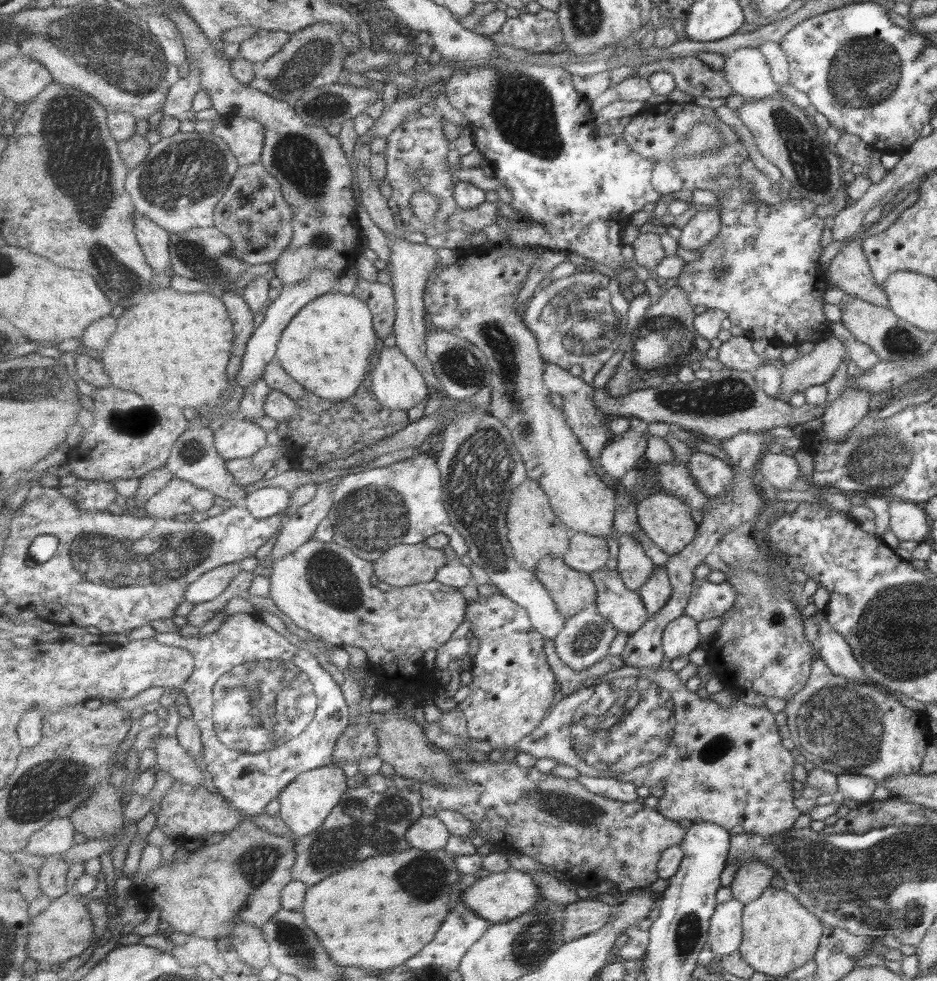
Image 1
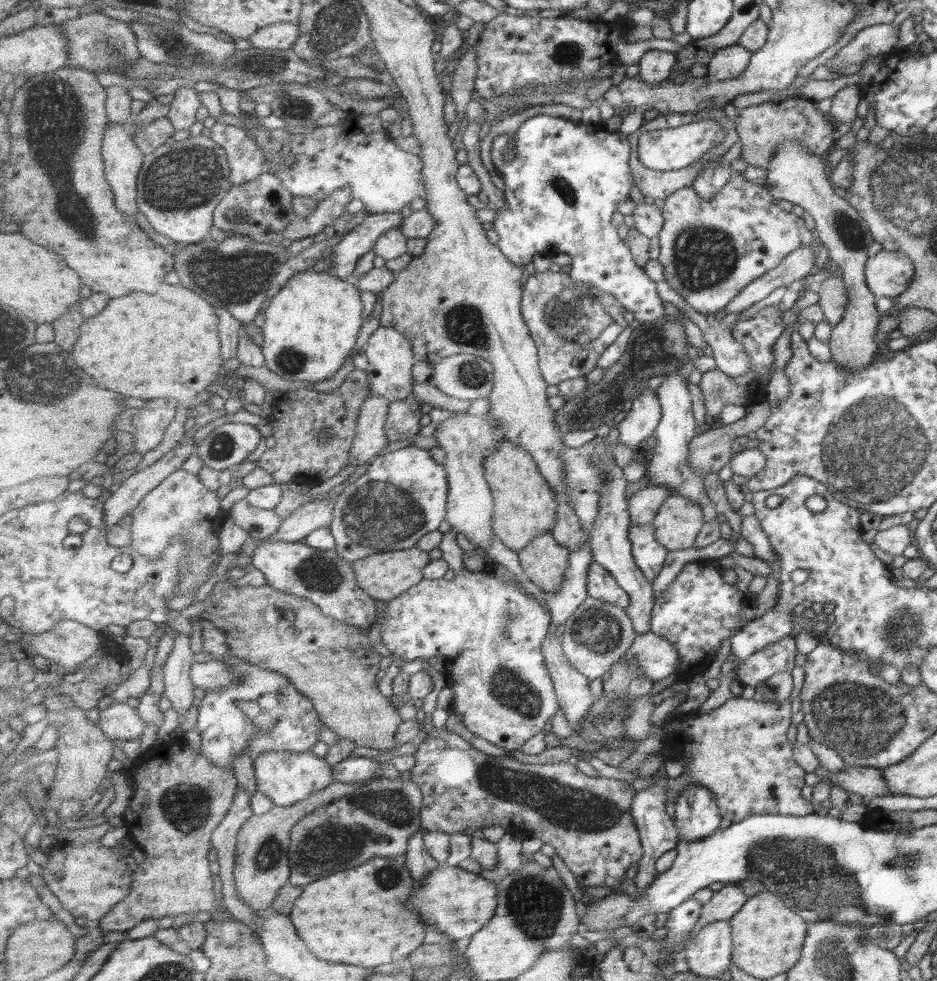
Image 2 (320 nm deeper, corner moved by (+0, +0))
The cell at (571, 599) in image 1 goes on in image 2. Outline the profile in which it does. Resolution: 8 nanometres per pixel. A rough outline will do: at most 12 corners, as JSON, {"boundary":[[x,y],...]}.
{"boundary":[[551,532],[518,554],[526,582],[561,588],[570,548]]}

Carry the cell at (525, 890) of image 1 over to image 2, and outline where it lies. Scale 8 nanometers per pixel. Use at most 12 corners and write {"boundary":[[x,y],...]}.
{"boundary":[[443,863],[409,908],[451,941],[495,916],[498,884]]}

